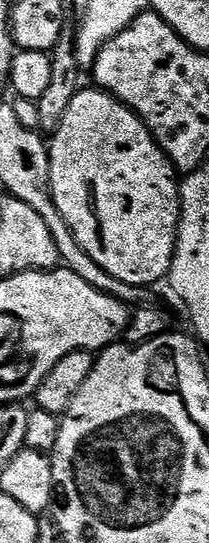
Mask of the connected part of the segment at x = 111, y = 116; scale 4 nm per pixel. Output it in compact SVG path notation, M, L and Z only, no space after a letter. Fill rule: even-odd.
M81 89L69 101L69 109L65 109L65 117L61 117L61 125L55 128L53 138L50 140L51 153L51 196L61 213L65 217L65 225L73 229L75 238L74 246L83 250L82 254L90 259L92 264L103 275L117 277L117 281L125 281L134 287L150 288L150 283L159 283L171 274L171 262L175 256L175 238L179 236L179 188L180 180L177 178L175 167L171 158L157 145L157 141L151 136L150 129L138 119L133 111L130 111L119 99L114 99L109 92L102 89Z

